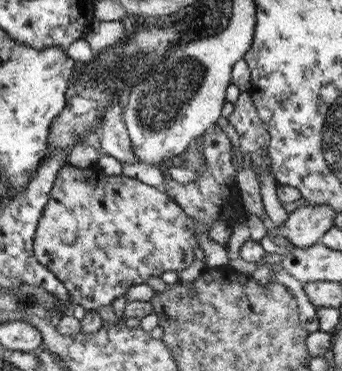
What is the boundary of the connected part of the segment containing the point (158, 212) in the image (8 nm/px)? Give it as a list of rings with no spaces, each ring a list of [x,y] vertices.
[[[67,163],[55,175],[47,203],[45,203],[45,207],[43,207],[37,221],[32,250],[35,259],[64,285],[73,304],[81,305],[85,310],[95,310],[100,305],[111,304],[116,297],[125,295],[129,286],[145,283],[148,277],[159,277],[163,271],[175,271],[177,273],[181,269],[185,269],[194,259],[193,249],[198,245],[197,235],[195,235],[195,221],[187,217],[185,211],[177,203],[173,203],[172,199],[169,199],[157,188],[146,185],[137,179],[126,177],[123,174],[119,174],[119,177],[105,177],[103,172],[95,173],[91,168],[81,169]]]

